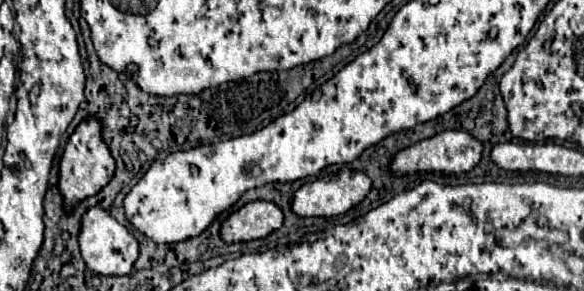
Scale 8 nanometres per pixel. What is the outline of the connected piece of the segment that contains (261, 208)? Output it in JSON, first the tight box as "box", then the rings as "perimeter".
{"box":[221,202,283,244],"perimeter":[[[249,202],[231,214],[221,226],[221,238],[227,244],[249,242],[269,236],[283,226],[283,212],[275,202]]]}

